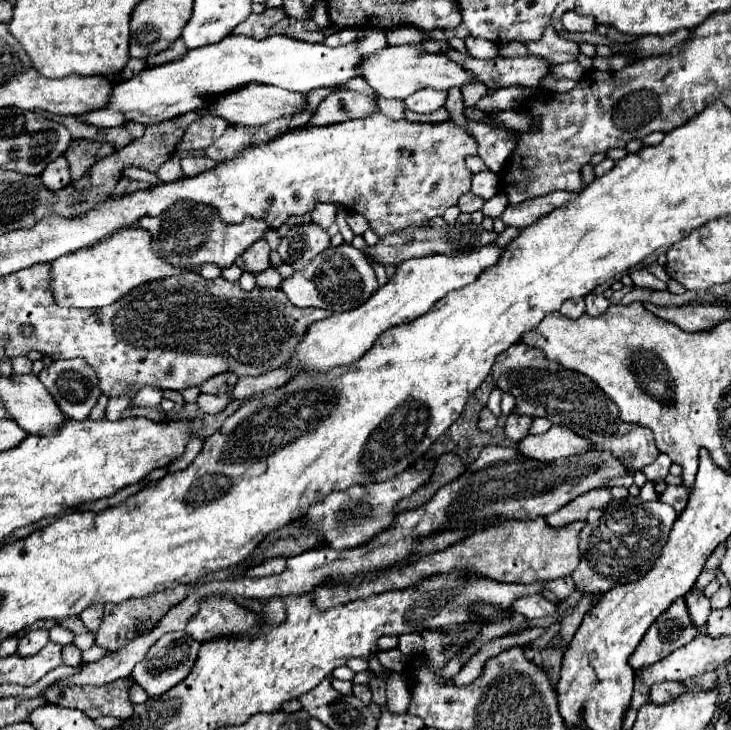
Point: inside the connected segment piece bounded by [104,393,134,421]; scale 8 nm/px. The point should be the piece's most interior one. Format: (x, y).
(115, 406)

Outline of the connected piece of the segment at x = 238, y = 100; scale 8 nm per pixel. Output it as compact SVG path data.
M248 85L248 89L240 89L240 93L232 93L232 97L224 97L220 105L212 105L212 109L206 109L208 113L220 115L222 119L230 121L232 125L266 125L268 121L292 117L294 113L304 113L308 109L308 97L304 93L294 93L286 89L272 89L268 85Z

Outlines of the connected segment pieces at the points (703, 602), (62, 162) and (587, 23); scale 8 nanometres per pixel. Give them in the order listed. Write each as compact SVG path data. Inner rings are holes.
M690 591L684 597L684 601L688 605L688 613L690 613L692 623L696 625L696 629L702 629L706 625L706 621L708 621L710 611L712 611L710 601L704 597L704 593L696 593L696 591Z
M58 157L56 161L52 161L44 173L40 175L44 185L50 189L50 191L60 191L64 189L68 183L70 183L70 173L68 173L68 161L64 157Z
M574 11L562 15L562 25L570 33L592 33L596 31L596 23L588 17L578 17Z

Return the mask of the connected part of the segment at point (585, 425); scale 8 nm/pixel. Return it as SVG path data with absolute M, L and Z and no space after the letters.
M516 343L512 349L500 353L492 367L492 379L496 387L504 393L510 393L516 399L516 413L528 417L546 417L554 425L568 427L576 435L588 439L592 449L596 451L610 451L622 465L634 473L640 471L644 465L650 465L660 451L656 449L654 435L648 427L626 423L622 421L618 407L612 399L604 399L600 387L586 375L578 371L564 369L558 361L546 359L542 349Z

